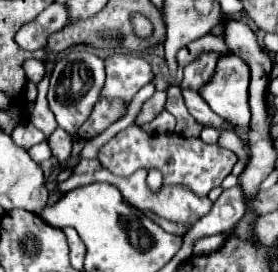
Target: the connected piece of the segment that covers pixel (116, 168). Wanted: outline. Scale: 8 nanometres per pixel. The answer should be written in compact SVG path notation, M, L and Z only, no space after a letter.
M131 125L125 131L117 133L107 145L101 147L97 159L101 167L119 177L127 177L141 167L157 167L163 173L165 185L181 183L187 185L191 191L197 191L197 195L207 195L213 187L219 187L237 163L237 155L233 151L223 149L219 145L207 145L199 137L183 137L177 133L147 135L137 125Z

